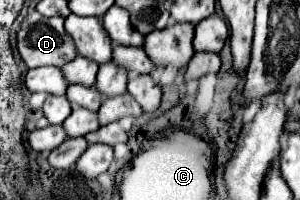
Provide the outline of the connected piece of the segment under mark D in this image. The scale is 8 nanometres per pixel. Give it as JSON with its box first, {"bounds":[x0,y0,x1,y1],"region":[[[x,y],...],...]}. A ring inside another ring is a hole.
{"bounds":[17,17,77,69],"region":[[[43,17],[39,23],[35,23],[33,27],[27,25],[25,21],[21,23],[21,29],[17,33],[17,51],[21,55],[21,59],[25,61],[25,65],[29,69],[35,67],[43,67],[43,65],[55,65],[55,67],[63,67],[65,63],[69,63],[77,53],[73,47],[71,37],[65,33],[63,29],[63,17]]]}

